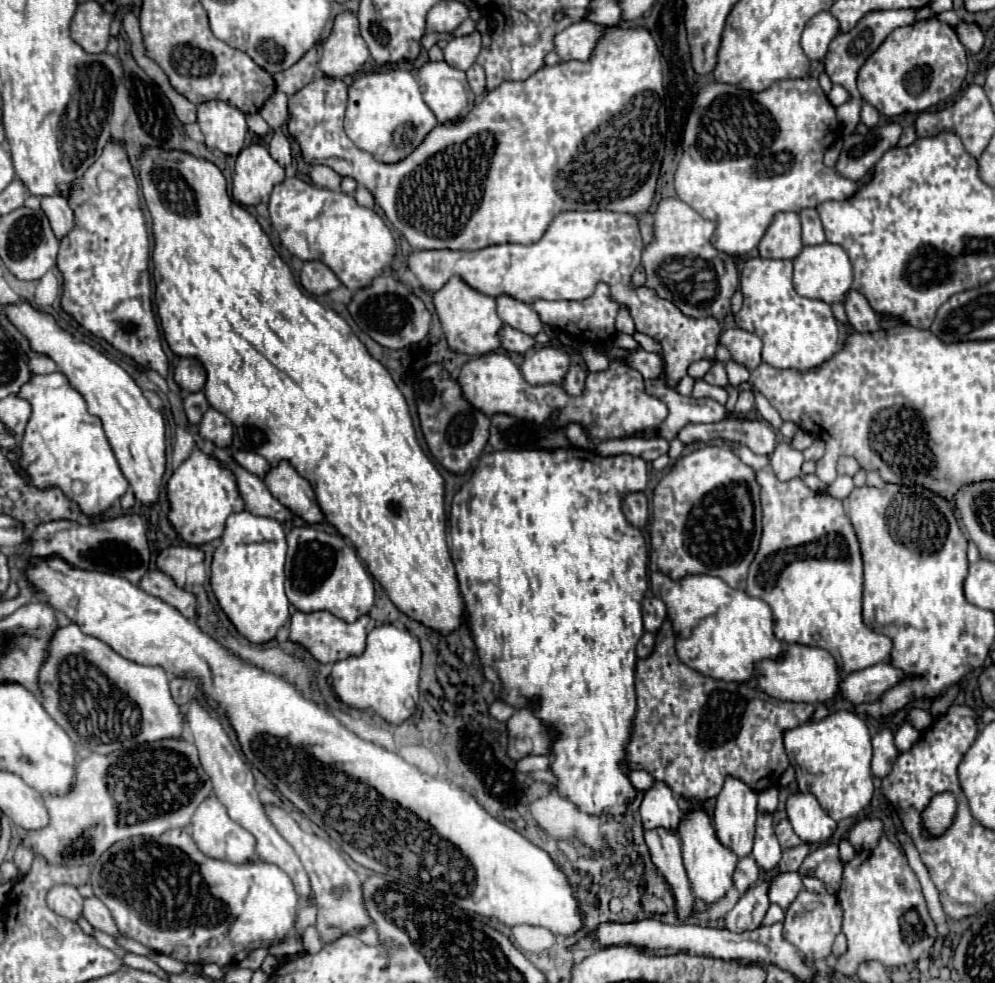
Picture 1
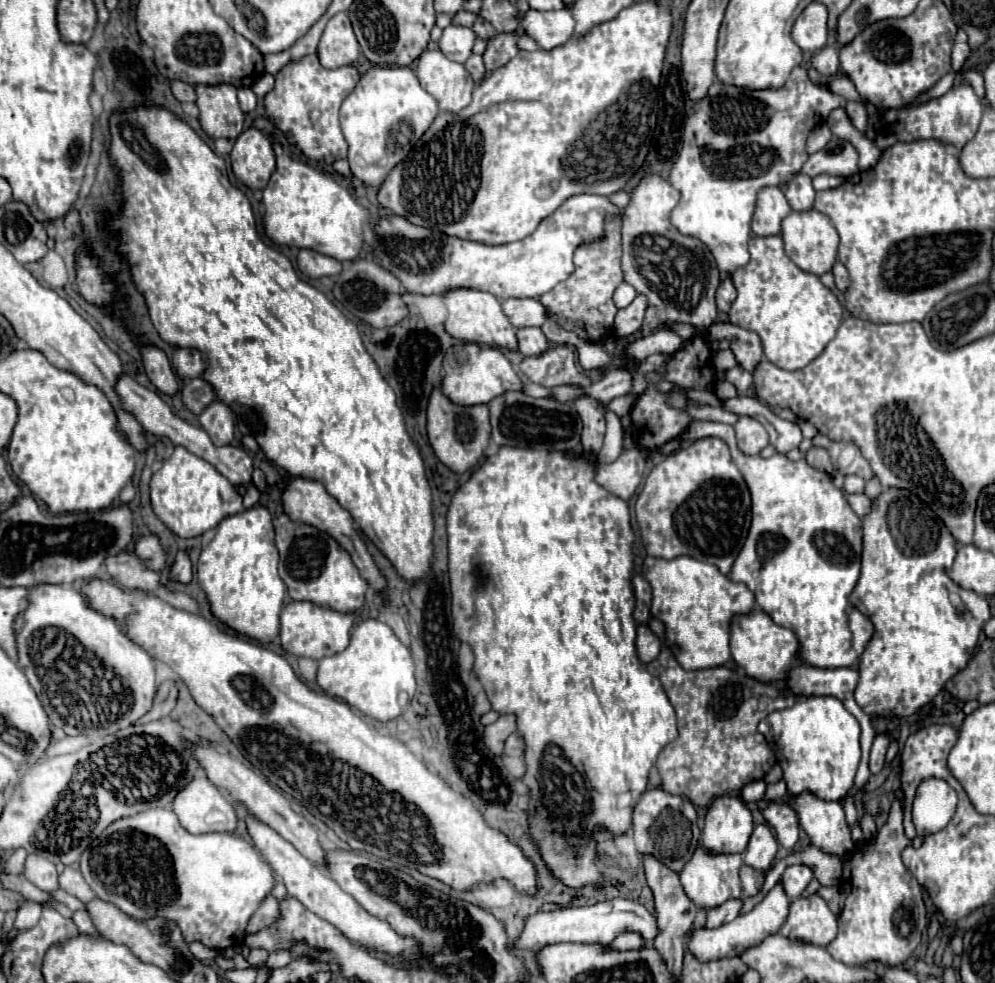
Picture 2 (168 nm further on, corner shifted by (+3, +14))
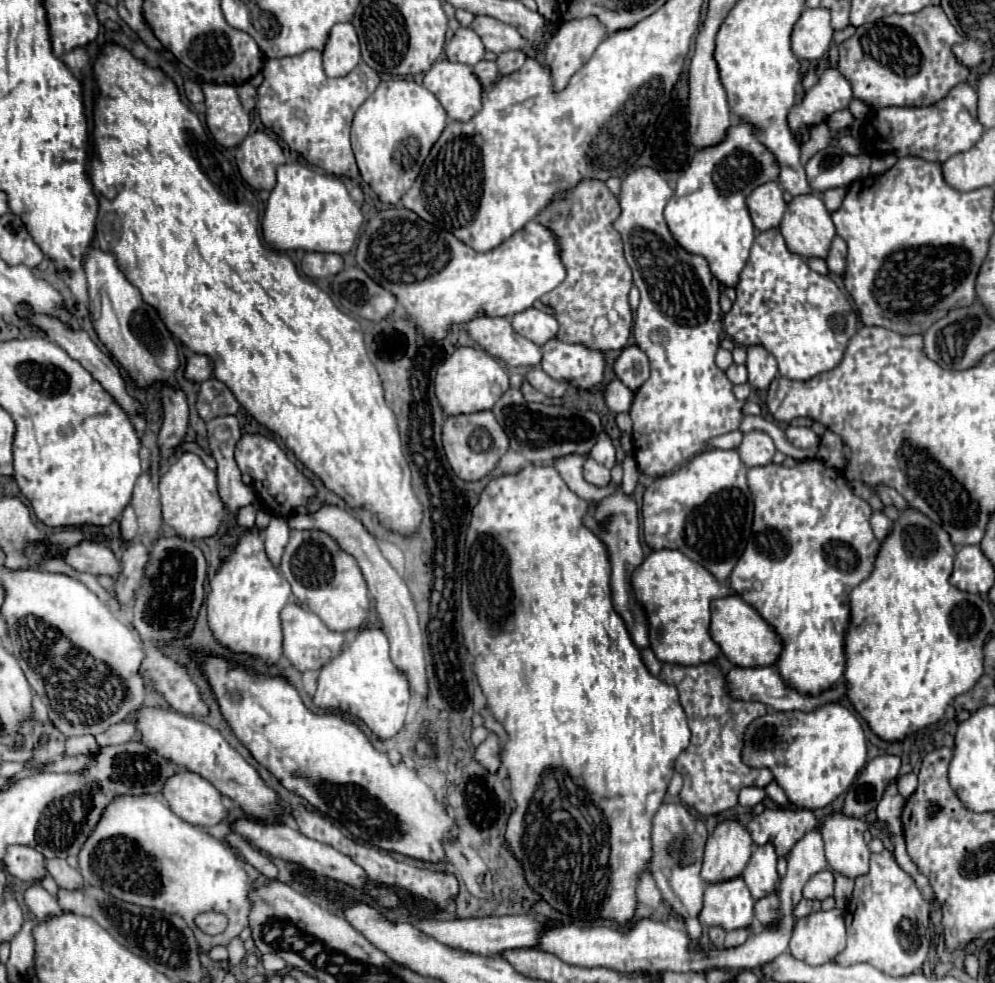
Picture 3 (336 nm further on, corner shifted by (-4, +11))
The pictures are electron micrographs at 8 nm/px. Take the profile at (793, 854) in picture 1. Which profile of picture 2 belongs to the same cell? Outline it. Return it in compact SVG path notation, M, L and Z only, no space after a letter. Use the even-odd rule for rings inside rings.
M729 899L729 901L725 901L723 905L719 905L719 907L715 907L715 909L711 909L707 913L705 927L721 927L721 925L733 921L741 913L741 907L743 907L741 899Z

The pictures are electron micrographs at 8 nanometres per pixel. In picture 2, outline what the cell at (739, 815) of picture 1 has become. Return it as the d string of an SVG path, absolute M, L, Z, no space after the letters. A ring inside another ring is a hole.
M723 795L707 809L701 843L715 853L743 853L751 833L753 817L741 795Z

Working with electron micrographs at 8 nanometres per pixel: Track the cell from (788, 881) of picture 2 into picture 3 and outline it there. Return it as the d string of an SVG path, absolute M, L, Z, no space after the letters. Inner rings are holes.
M822 870L822 872L814 874L804 888L804 898L824 900L832 894L834 894L834 874L830 870Z

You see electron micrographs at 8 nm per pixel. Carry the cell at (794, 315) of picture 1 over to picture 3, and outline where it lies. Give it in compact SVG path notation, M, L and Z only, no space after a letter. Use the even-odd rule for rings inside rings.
M772 228L760 232L752 244L750 258L736 286L736 302L732 304L730 312L724 314L724 328L728 336L740 346L766 348L778 360L780 376L804 382L836 368L842 362L846 346L858 330L858 318L846 294L828 276L810 270L800 254L794 254L786 248L780 230Z

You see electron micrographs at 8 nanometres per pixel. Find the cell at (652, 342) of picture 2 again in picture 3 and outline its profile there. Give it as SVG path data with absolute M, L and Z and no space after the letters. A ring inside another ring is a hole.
M628 346L614 362L614 372L632 392L636 392L650 378L650 362L638 346Z

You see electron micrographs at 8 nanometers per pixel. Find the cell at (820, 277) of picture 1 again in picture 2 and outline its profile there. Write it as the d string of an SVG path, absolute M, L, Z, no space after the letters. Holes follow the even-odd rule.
M811 209L807 213L791 213L789 217L783 219L783 225L781 225L781 237L785 241L785 251L789 255L789 259L799 267L803 269L805 273L813 273L813 275L825 275L833 269L833 265L837 263L837 247L839 247L839 233L835 231L835 227L831 225L831 221Z

